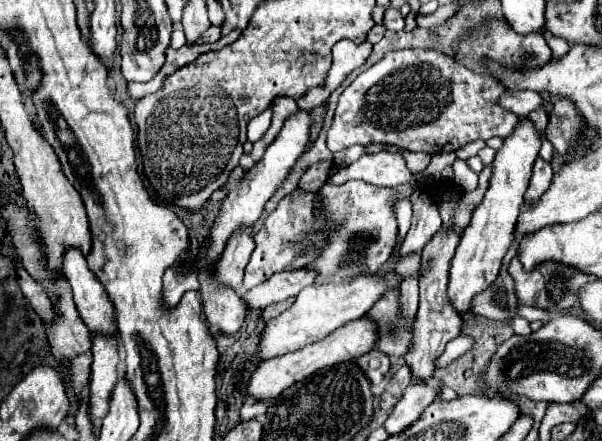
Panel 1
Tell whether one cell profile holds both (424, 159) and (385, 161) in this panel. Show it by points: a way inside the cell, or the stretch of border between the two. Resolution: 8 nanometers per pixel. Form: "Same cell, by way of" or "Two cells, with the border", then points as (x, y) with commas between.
Two cells, with the border (387, 151), (393, 153), (400, 153), (404, 157), (404, 160), (406, 160), (406, 164), (408, 165), (410, 172), (413, 173)

